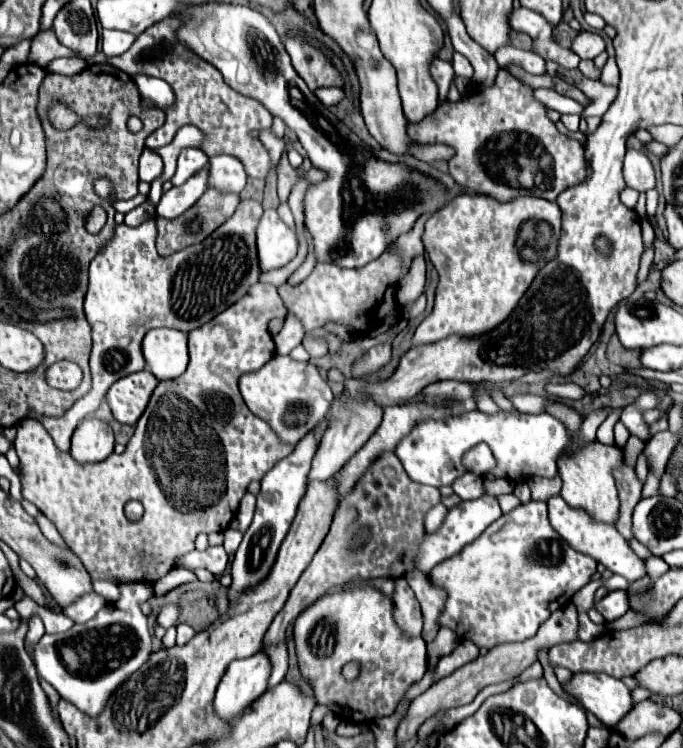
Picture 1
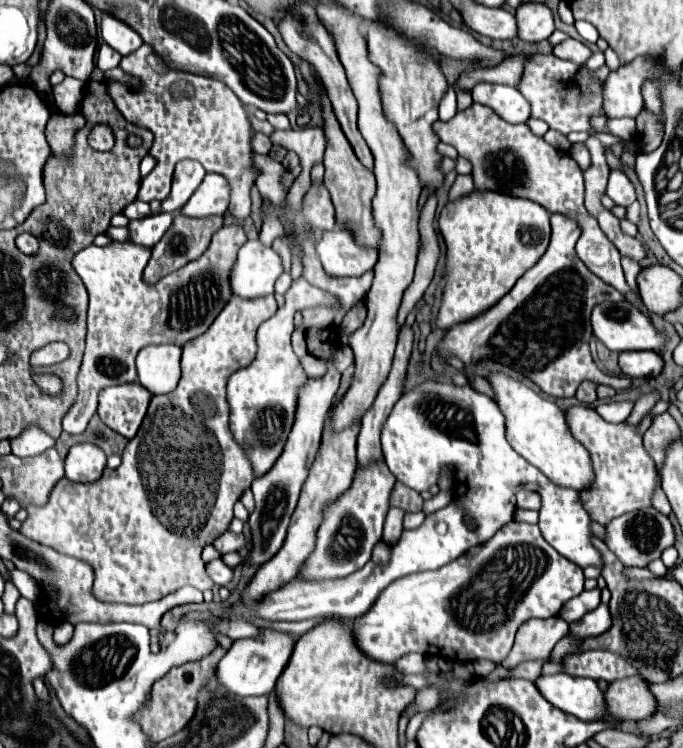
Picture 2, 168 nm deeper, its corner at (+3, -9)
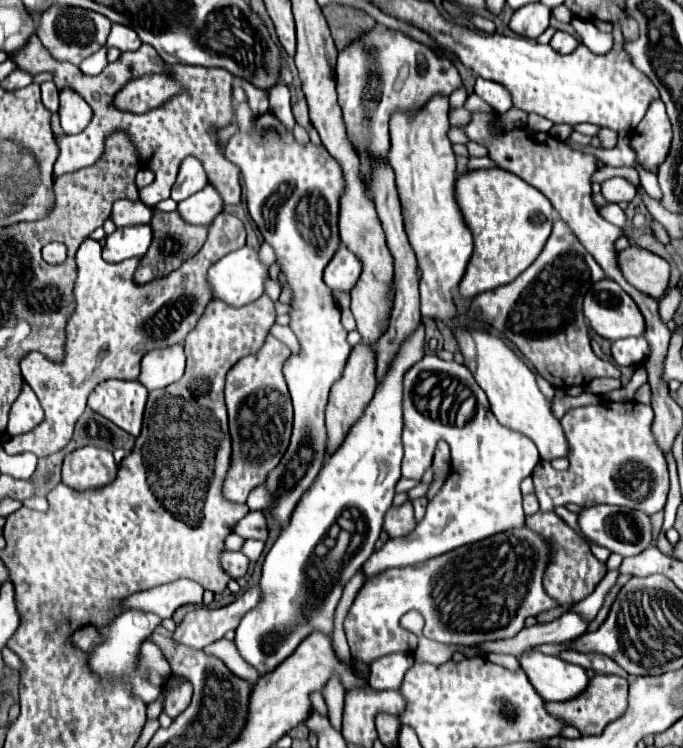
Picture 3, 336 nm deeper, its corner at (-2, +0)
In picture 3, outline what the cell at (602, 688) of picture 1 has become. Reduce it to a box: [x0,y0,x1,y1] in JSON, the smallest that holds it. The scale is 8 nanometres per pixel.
[520,651,588,701]

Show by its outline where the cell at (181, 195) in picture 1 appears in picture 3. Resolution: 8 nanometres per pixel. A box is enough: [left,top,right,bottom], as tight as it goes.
[102,225,152,263]

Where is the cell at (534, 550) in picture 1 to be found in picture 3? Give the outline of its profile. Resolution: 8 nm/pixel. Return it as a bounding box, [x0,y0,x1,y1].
[344,527,556,663]

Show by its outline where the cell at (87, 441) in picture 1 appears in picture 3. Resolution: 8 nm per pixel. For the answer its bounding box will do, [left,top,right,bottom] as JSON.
[62,447,118,491]

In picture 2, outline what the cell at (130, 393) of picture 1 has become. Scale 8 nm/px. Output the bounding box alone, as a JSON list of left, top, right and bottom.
[99,382,151,438]

